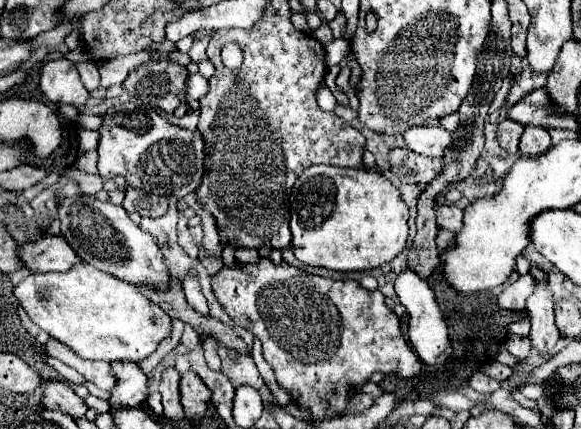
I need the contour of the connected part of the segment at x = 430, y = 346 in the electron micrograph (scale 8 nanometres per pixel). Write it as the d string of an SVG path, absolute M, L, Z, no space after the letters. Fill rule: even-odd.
M407 267L407 269L403 269L399 273L399 277L395 281L395 291L399 295L399 303L409 313L409 341L411 341L417 357L427 365L443 365L443 363L447 363L451 359L453 347L451 347L451 341L449 341L445 319L441 315L439 303L435 299L435 293L433 293L429 281Z

